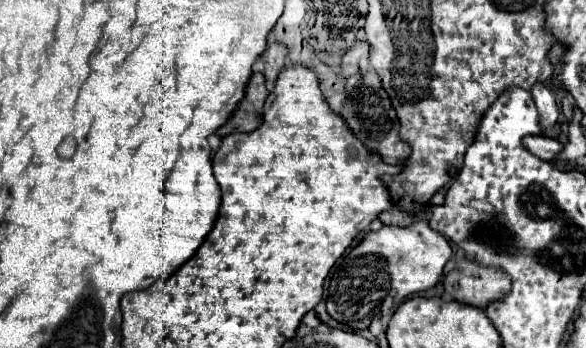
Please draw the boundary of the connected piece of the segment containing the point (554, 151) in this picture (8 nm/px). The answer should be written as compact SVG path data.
M525 136L523 146L541 160L555 160L555 156L563 150L563 144L549 136Z

